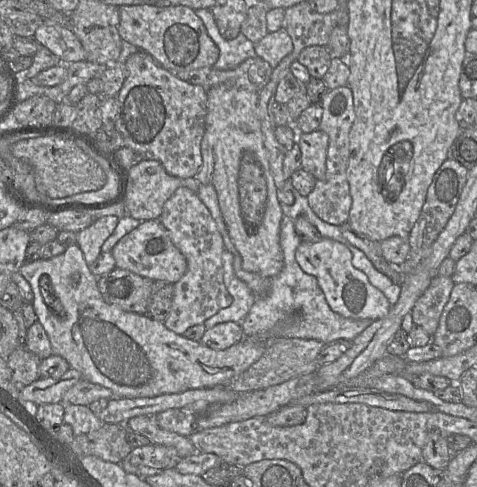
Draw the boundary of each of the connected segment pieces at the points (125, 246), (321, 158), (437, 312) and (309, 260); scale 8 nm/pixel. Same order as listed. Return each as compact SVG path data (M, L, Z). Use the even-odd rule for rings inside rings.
M159 220L142 221L138 227L123 236L114 245L111 253L115 259L116 268L128 270L154 282L163 281L174 284L187 270L185 257L175 247Z
M320 130L299 136L301 168L312 174L316 180L323 180L326 175L328 142L328 135Z
M435 276L411 310L413 323L421 326L430 336L433 336L438 328L441 314L454 285L449 276Z
M321 238L317 242L301 242L295 258L305 273L316 277L333 312L345 318L373 321L382 319L389 313L391 305L388 299L369 282L362 271L352 265L352 253L342 243L328 238Z

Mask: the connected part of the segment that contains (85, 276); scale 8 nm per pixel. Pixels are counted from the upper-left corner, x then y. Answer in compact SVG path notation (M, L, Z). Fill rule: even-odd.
M76 244L68 246L62 254L54 256L49 259L40 258L33 262L25 262L19 272L30 283L34 300L32 302L34 311L38 317L38 321L44 327L52 347L52 354L63 357L70 365L71 368L78 370L83 379L86 379L92 383L99 384L110 389L117 398L148 398L155 397L162 394L180 393L186 390L199 389L199 388L212 388L215 386L223 386L227 384L231 379L240 375L246 371L253 363L255 363L265 352L266 340L270 338L287 338L287 337L270 337L270 336L245 336L239 343L236 343L225 350L215 350L203 345L199 341L194 341L179 335L169 330L163 322L157 321L149 317L148 315L140 315L132 312L125 311L120 307L108 304L104 301L101 293L98 289L97 277L90 272L90 268L84 259L81 248ZM46 283L52 287L55 295L60 299L64 306L64 317L54 315L48 306L43 302L42 293L46 292Z

